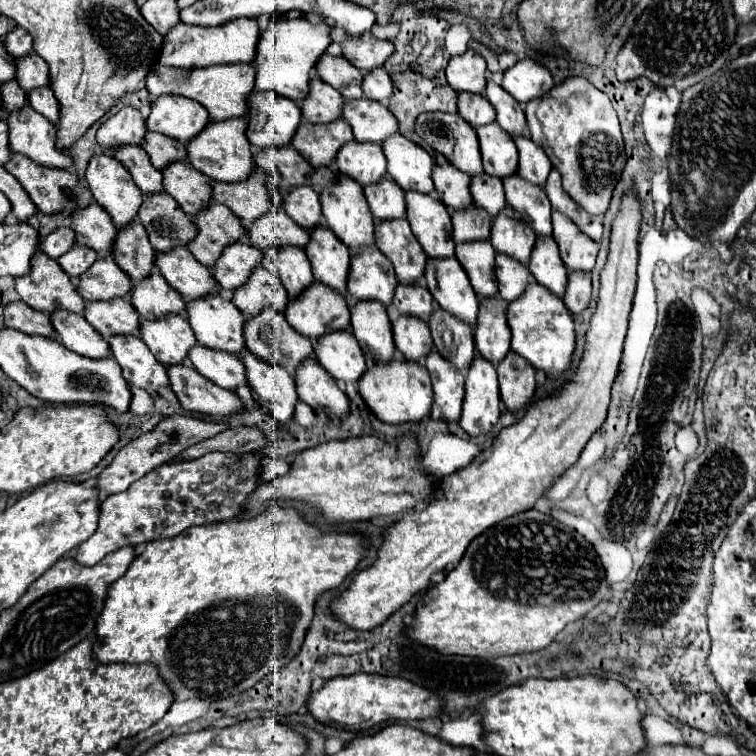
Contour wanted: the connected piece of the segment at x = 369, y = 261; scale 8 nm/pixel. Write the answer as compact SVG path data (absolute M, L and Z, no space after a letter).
M368 248L364 256L350 260L348 292L356 300L378 300L384 306L392 304L398 280L392 272L392 264L378 248Z

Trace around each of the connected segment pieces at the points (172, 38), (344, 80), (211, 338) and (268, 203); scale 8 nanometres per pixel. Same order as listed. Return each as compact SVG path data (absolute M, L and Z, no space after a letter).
M232 20L232 24L216 26L216 28L200 28L188 24L176 24L168 36L164 36L160 64L174 66L182 70L192 68L208 68L216 64L250 64L256 58L256 46L260 40L260 32L256 28L256 20Z
M324 54L316 62L316 74L320 80L324 80L332 88L336 88L344 98L348 98L348 100L362 98L364 74L354 64L350 64L346 58L342 58L342 56L334 58L334 56Z
M216 294L188 302L186 306L188 322L200 346L228 354L240 354L246 348L244 316L232 302Z
M256 168L252 176L240 184L214 182L214 200L228 206L248 228L262 214L272 210L272 198L266 182L268 174L262 168Z

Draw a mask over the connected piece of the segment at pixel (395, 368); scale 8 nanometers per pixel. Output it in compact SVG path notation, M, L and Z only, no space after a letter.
M398 360L392 364L376 364L372 370L366 370L362 380L358 380L358 390L372 414L384 424L422 422L430 416L434 404L434 390L426 368L416 368L416 364Z

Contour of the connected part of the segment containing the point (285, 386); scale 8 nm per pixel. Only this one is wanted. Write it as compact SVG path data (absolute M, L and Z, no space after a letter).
M250 352L244 356L244 366L252 398L260 406L268 408L282 424L292 420L298 404L292 374L286 368L276 368L274 364L264 364L264 360L256 360L256 356L252 356Z

